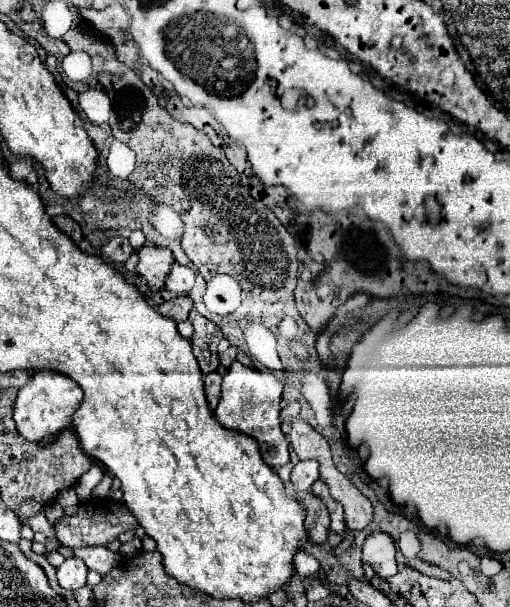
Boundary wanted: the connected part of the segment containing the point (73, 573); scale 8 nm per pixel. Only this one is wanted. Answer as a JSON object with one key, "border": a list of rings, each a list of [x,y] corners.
{"border":[[[72,557],[72,559],[66,559],[58,567],[56,575],[58,575],[60,587],[76,591],[76,589],[86,585],[86,573],[88,573],[88,567],[84,565],[84,561],[80,561],[78,557]]]}

